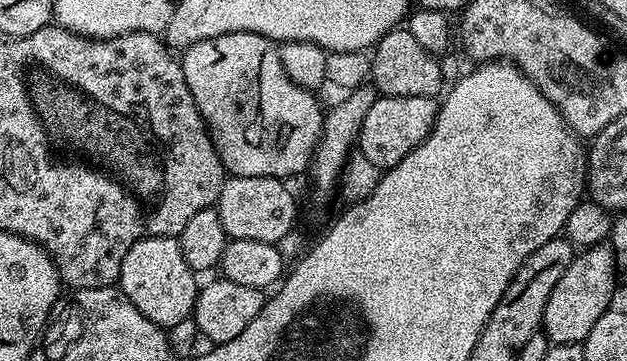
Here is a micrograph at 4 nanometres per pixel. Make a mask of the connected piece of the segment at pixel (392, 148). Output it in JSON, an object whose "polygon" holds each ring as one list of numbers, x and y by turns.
{"polygon":[[381,95,371,105,371,109,367,109,367,117,363,117,363,125,356,142,359,154,367,157,371,165,382,169,399,165,399,161,403,161,407,153,414,151,432,133,438,106,438,100,434,97]]}

